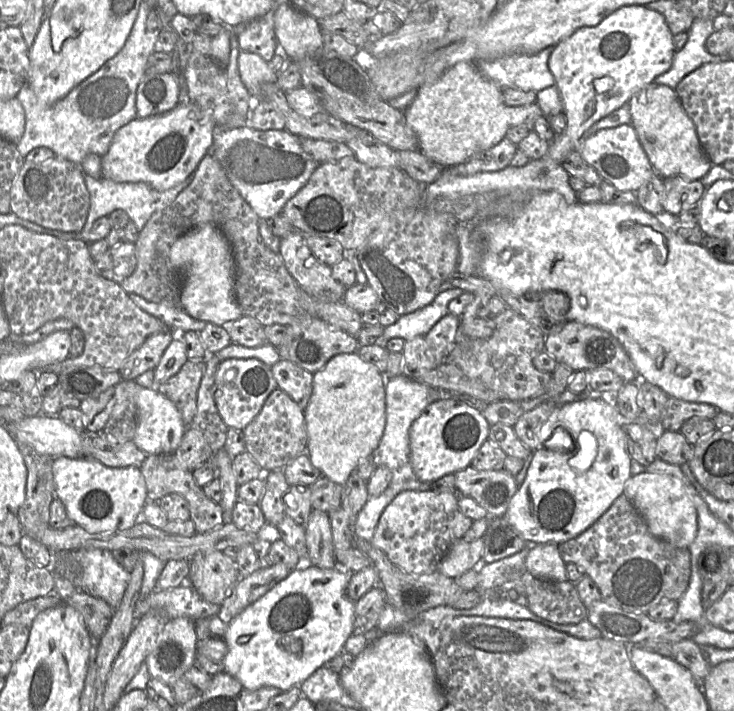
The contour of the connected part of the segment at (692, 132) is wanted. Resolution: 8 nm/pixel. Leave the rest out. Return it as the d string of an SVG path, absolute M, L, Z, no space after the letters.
M650 83L628 101L631 125L656 173L663 179L681 176L688 180L701 180L709 172L712 162L705 153L693 121L685 112L675 89Z

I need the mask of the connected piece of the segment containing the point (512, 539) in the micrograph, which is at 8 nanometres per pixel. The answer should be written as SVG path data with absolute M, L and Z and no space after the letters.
M504 515L488 519L482 538L484 547L481 562L484 563L492 563L513 555L528 545Z

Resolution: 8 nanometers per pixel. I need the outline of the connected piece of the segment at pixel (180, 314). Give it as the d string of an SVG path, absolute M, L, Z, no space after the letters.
M128 294L129 298L143 311L163 321L178 336L186 331L200 332L207 325L206 321L188 315L182 307L147 301L137 294Z

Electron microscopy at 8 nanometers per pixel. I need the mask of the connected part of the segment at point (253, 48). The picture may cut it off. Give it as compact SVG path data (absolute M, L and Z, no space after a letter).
M274 7L265 15L249 21L245 29L238 34L241 51L255 53L269 62L278 52L278 43L274 31Z

